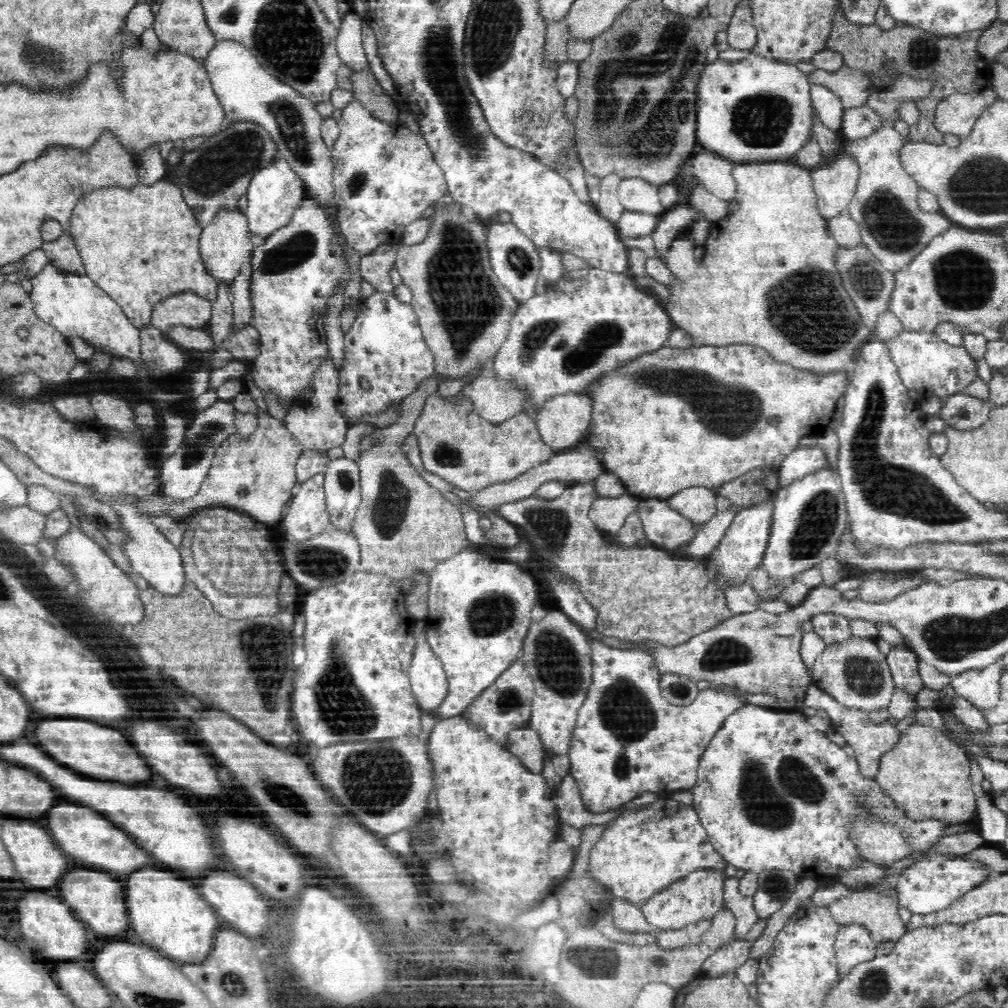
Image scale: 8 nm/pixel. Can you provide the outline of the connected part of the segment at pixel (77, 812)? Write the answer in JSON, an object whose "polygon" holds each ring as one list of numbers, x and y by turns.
{"polygon":[[62,804,56,806,52,812,48,812,48,828,52,830,55,841,64,848,70,856,82,860,82,864,92,866,92,868,104,868,112,870,112,872,136,872,140,868,152,868,156,866,156,858,152,858,146,850,138,848,128,836,126,832,118,830,110,820,102,818,100,814,96,814,90,808,82,808,82,806,74,806,74,804]]}

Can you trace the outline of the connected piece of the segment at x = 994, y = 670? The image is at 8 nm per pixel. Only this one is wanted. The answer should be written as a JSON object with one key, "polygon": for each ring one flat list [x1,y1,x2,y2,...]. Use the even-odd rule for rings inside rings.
{"polygon":[[998,661,983,669,951,675,954,696,970,701,978,710,993,707,999,700,1004,672,1004,664]]}

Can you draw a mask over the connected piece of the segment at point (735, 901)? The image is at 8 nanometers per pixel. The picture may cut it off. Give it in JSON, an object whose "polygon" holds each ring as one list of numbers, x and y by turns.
{"polygon":[[727,877,724,884,724,898,726,898,725,909,729,909,734,915,736,923,736,938,740,939,750,932,758,922,760,915,754,908,753,898,742,898,738,892,739,878]]}

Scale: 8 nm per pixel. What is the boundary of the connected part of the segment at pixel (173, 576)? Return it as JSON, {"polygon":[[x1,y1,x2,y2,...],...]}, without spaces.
{"polygon":[[120,498,118,502,114,500,110,504,123,514,124,523,134,537,128,546,124,546,124,550,132,562,133,570,141,574,150,586,158,592,174,598,182,596,186,592,189,580,184,570,184,561,180,555,179,547,168,541,163,534,160,534,157,527,148,521,147,515,135,510,129,504,129,500]]}

